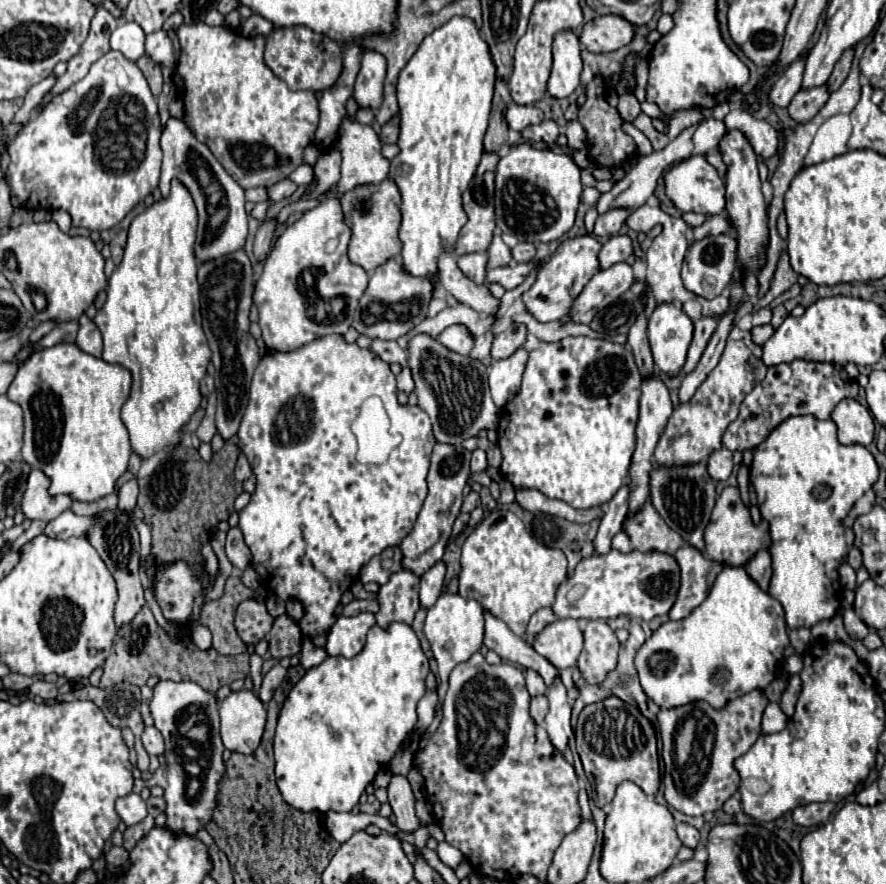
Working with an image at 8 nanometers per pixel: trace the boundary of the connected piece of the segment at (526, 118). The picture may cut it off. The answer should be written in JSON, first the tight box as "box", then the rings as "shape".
{"box":[505,103,543,131],"shape":[[[513,103],[513,105],[507,109],[507,115],[505,115],[505,117],[507,117],[507,123],[509,123],[511,129],[523,131],[523,129],[529,127],[529,125],[541,123],[541,121],[543,121],[543,111],[537,109],[537,107]]]}

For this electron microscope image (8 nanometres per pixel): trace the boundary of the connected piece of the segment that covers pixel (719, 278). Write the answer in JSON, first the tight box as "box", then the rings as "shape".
{"box":[681,233,735,299],"shape":[[[723,233],[717,237],[705,237],[701,241],[695,241],[689,247],[681,277],[683,277],[683,285],[687,291],[695,293],[697,297],[713,299],[721,295],[721,291],[731,283],[733,273],[735,273],[735,237]]]}

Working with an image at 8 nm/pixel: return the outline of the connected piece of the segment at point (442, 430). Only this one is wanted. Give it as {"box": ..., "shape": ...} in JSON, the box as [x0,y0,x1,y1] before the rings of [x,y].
{"box":[407,333,499,445],"shape":[[[427,333],[415,335],[407,345],[407,367],[415,381],[419,407],[431,417],[433,437],[439,443],[461,445],[469,437],[477,437],[481,429],[497,429],[499,409],[491,401],[487,389],[487,367],[471,357],[449,351]]]}

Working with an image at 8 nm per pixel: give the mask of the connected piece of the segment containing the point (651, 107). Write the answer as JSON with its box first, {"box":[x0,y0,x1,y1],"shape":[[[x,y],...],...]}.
{"box":[641,101,669,125],"shape":[[[647,101],[641,103],[641,111],[651,119],[661,119],[665,125],[669,125],[669,117],[665,113],[661,113],[661,109],[655,103],[647,103]]]}

